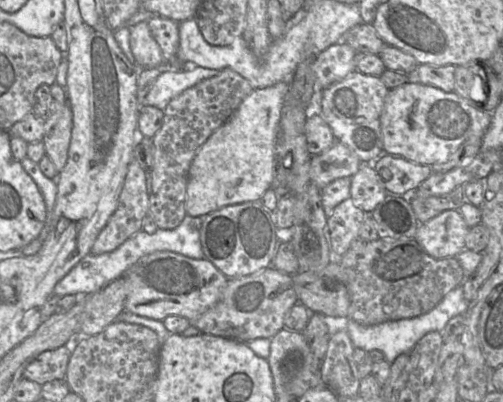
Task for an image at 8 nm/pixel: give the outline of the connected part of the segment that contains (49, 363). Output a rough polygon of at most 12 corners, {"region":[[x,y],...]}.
{"region":[[72,343],[38,355],[23,378],[64,380]]}

